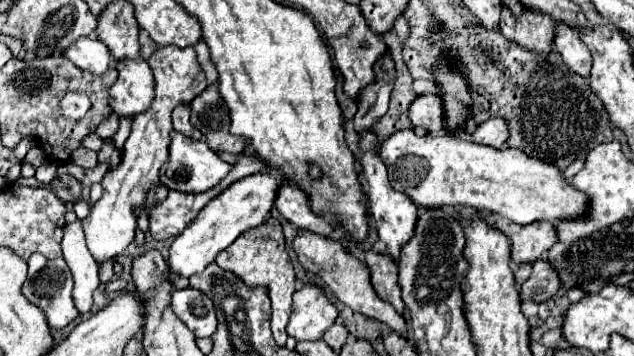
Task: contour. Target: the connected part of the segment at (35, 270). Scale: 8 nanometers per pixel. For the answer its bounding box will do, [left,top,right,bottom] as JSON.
[28,253,80,329]

